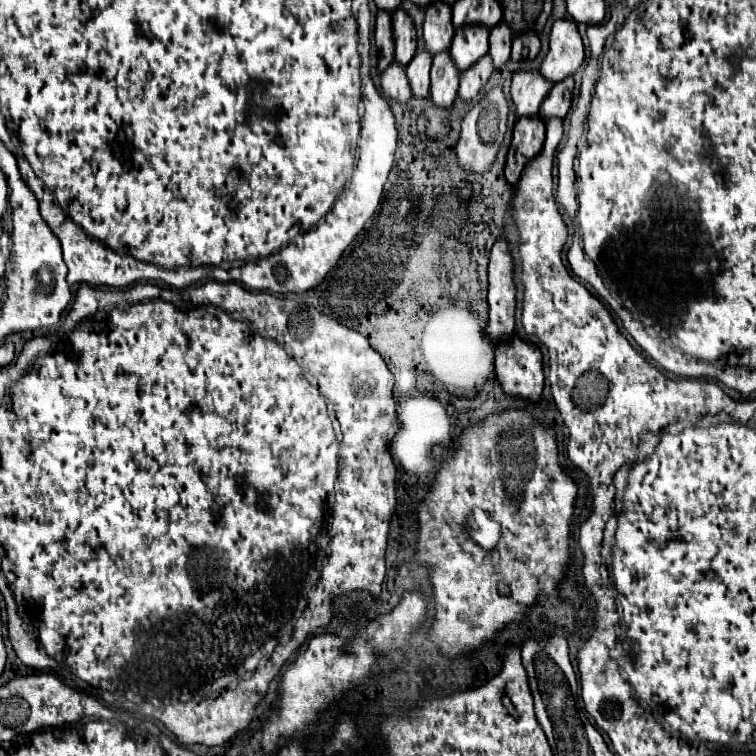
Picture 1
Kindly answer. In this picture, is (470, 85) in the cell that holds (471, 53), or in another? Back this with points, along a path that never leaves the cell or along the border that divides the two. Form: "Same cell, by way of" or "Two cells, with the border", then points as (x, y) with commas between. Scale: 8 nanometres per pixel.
Two cells, with the border (459, 75), (468, 72), (470, 68), (473, 68), (473, 65), (477, 64), (477, 61), (480, 61), (486, 54), (488, 54)

